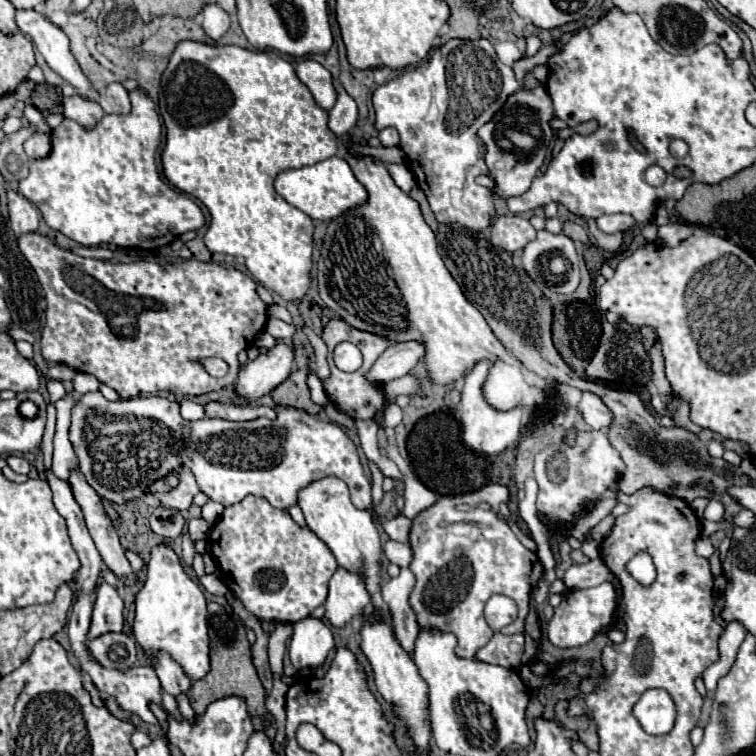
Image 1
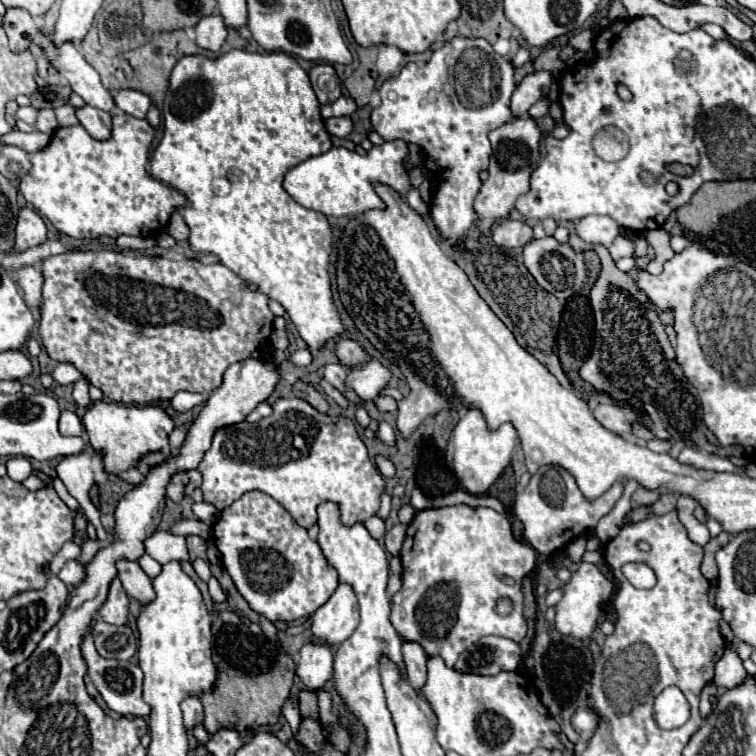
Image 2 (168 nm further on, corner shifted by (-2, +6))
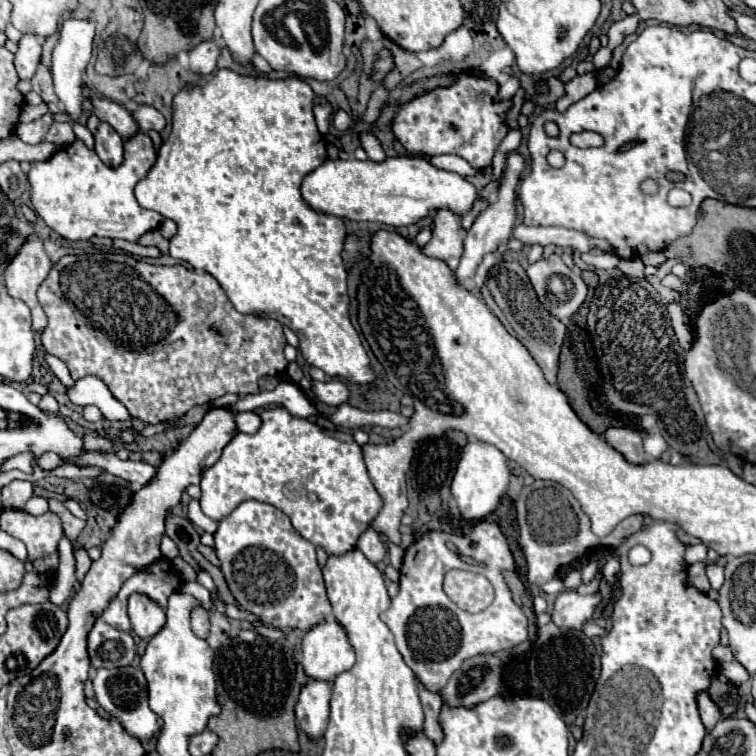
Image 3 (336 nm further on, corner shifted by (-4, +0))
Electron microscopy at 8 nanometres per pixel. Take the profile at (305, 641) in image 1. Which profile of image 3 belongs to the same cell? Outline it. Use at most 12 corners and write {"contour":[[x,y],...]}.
{"contour":[[307,682],[297,724],[321,740],[329,720],[329,682]]}

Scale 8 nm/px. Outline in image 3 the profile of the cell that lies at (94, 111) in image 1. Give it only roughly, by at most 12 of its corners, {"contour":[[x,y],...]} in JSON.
{"contour":[[105,122],[95,152],[111,168],[123,162],[123,138]]}

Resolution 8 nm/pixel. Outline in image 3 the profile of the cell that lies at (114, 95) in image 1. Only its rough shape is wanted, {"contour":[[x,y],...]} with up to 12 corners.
{"contour":[[139,106],[133,112],[139,128],[161,132],[167,124],[153,106]]}

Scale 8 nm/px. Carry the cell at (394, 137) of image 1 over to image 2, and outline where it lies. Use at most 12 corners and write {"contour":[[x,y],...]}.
{"contour":[[403,140],[367,156],[331,148],[283,180],[325,216],[383,208],[373,182],[409,190]]}

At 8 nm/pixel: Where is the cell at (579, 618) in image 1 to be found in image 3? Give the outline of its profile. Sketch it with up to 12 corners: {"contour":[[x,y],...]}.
{"contour":[[575,590],[557,596],[551,618],[559,628],[581,630],[601,594]]}

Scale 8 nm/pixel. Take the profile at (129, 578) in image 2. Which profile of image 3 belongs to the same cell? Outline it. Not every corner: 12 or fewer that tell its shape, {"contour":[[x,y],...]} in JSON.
{"contour":[[143,594],[129,598],[133,632],[151,640],[165,626],[165,612]]}

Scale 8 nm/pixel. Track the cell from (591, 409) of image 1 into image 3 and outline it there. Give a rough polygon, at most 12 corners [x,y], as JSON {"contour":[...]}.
{"contour":[[609,428],[605,440],[631,464],[647,464],[639,432]]}

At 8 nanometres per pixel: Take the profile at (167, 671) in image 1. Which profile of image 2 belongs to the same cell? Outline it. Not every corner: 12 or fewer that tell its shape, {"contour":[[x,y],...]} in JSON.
{"contour":[[197,696],[181,702],[185,726],[203,722],[203,706]]}

